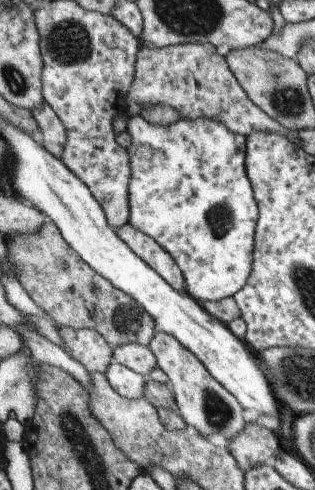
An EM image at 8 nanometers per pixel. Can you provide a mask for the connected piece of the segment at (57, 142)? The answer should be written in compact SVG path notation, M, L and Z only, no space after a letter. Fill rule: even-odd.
M45 102L38 111L32 110L30 112L39 128L36 140L42 148L54 155L54 158L60 159L63 146L67 141L65 126Z

